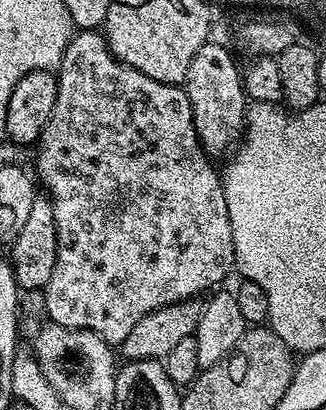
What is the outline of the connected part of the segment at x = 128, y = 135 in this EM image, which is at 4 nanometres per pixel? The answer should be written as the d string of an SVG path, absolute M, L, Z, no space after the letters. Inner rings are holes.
M80 29L72 34L57 68L57 101L53 101L53 113L49 113L49 121L39 135L35 149L34 174L37 179L39 174L41 187L43 182L42 190L50 198L53 221L56 223L56 264L53 265L52 277L45 288L46 318L50 322L66 327L80 327L97 333L106 343L121 345L125 337L129 337L129 329L133 329L133 325L137 325L137 321L141 321L145 313L153 313L165 305L202 296L202 291L210 292L218 288L222 284L219 282L233 271L233 229L229 221L229 209L225 205L223 180L217 167L215 171L211 164L214 163L212 156L199 143L193 109L189 105L186 90L174 83L153 81L153 77L145 77L145 73L122 63L109 49L106 34L98 30Z

